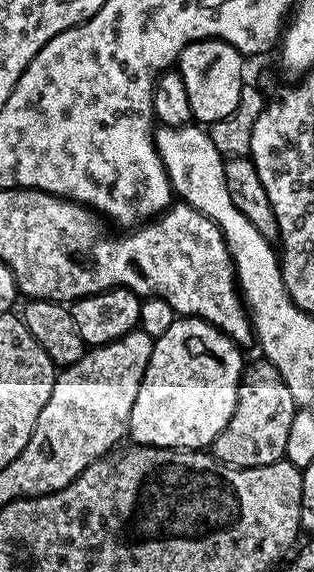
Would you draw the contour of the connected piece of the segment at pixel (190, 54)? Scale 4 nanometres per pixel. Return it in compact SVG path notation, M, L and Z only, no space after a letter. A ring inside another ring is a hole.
M197 40L178 55L176 71L184 78L188 89L188 102L192 106L194 120L199 125L209 126L220 119L228 118L240 102L244 57L223 40Z

